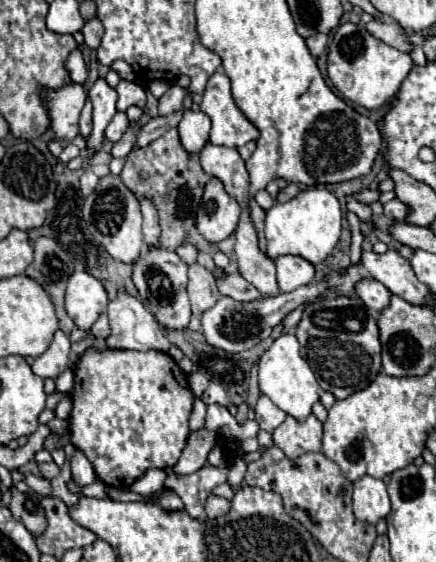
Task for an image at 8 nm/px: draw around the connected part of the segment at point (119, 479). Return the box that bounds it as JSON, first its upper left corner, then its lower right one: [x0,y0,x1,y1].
[46,349,194,489]

